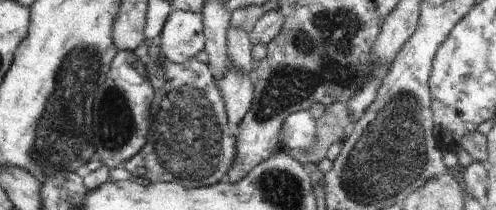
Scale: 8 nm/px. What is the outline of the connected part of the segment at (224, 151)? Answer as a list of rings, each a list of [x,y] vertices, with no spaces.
[[[162,52],[157,60],[148,55],[143,62],[150,85],[154,88],[154,102],[149,111],[149,134],[146,145],[133,158],[125,161],[121,168],[151,183],[174,182],[188,189],[210,187],[225,180],[236,155],[236,136],[234,127],[228,122],[225,103],[211,68],[195,57],[175,64]]]

